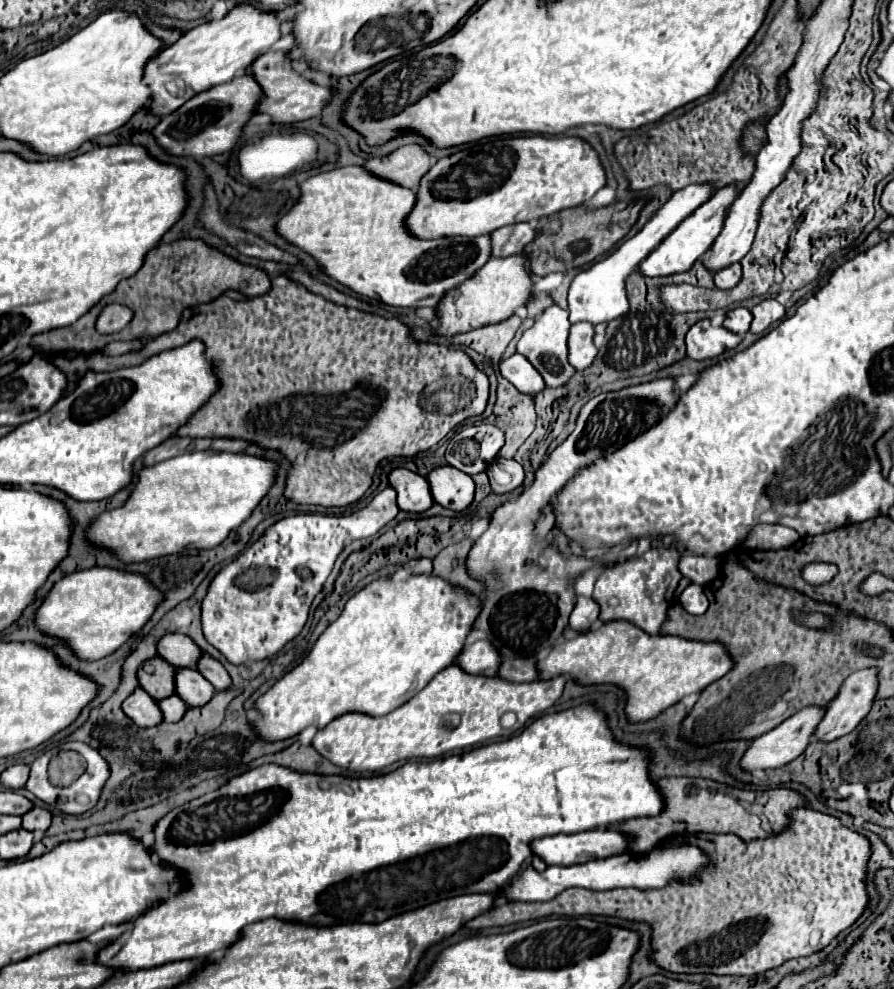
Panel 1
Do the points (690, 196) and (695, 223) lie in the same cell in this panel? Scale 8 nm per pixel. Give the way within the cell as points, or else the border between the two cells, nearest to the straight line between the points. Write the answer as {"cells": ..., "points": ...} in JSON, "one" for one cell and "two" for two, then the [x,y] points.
{"cells":"two","points":[[650,254],[672,230],[676,229],[676,226],[682,220],[693,214],[696,208],[705,204],[713,196],[713,193]]}

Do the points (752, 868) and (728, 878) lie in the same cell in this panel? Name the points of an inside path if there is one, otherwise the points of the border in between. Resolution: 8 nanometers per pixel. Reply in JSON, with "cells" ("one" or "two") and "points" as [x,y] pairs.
{"cells":"one","points":[[751,876],[734,873]]}

